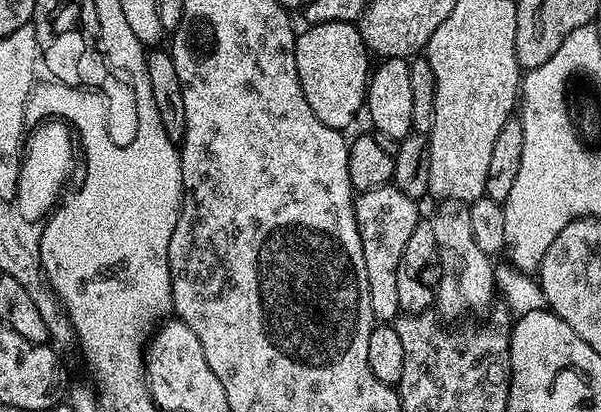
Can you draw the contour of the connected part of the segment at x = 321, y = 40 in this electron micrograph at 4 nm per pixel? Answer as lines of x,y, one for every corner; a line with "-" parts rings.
325,22
304,29
295,39
295,61
305,102
309,102
313,114
317,114
325,126
347,130
354,122
355,115
362,113
365,108
369,83
369,49
363,43
355,24

